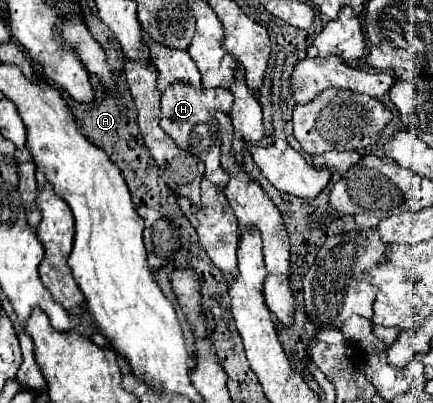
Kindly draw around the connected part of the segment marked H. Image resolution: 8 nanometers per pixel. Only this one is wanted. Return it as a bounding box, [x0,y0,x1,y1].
[159,81,233,187]

